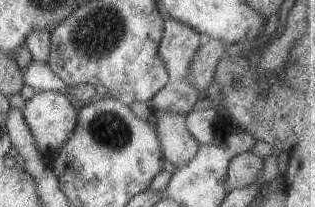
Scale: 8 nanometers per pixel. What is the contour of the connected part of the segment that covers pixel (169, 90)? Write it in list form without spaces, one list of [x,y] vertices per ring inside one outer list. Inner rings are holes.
[[[170,18],[163,21],[163,30],[157,45],[157,54],[166,70],[167,82],[152,96],[153,109],[186,115],[192,110],[196,99],[201,96],[194,90],[194,86],[188,83],[189,81],[186,77],[188,63],[190,63],[197,50],[199,37],[200,33],[175,19]]]

